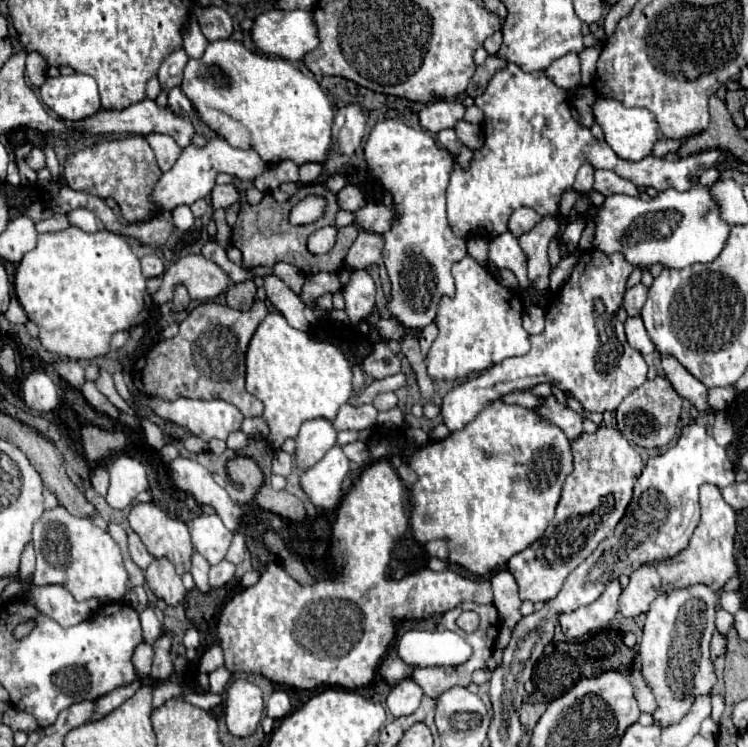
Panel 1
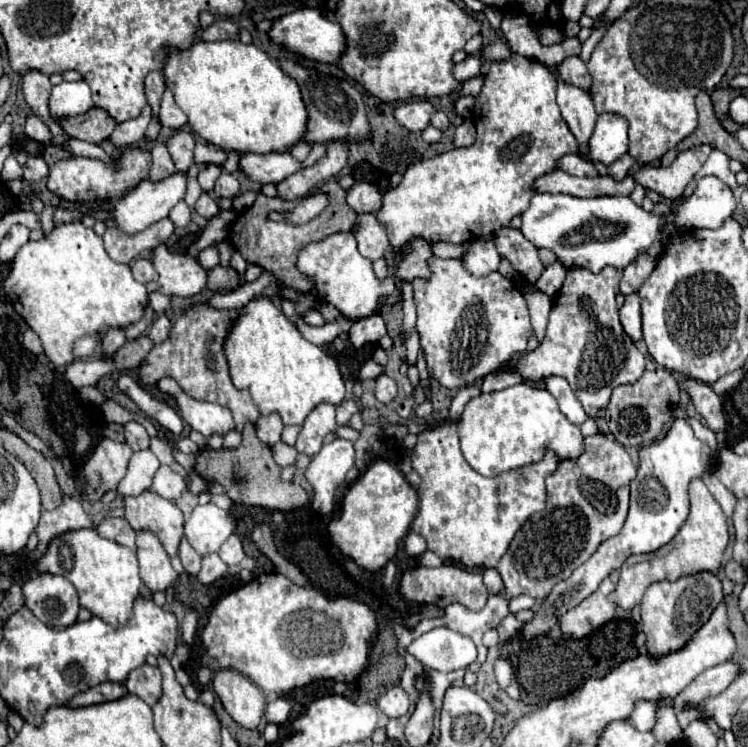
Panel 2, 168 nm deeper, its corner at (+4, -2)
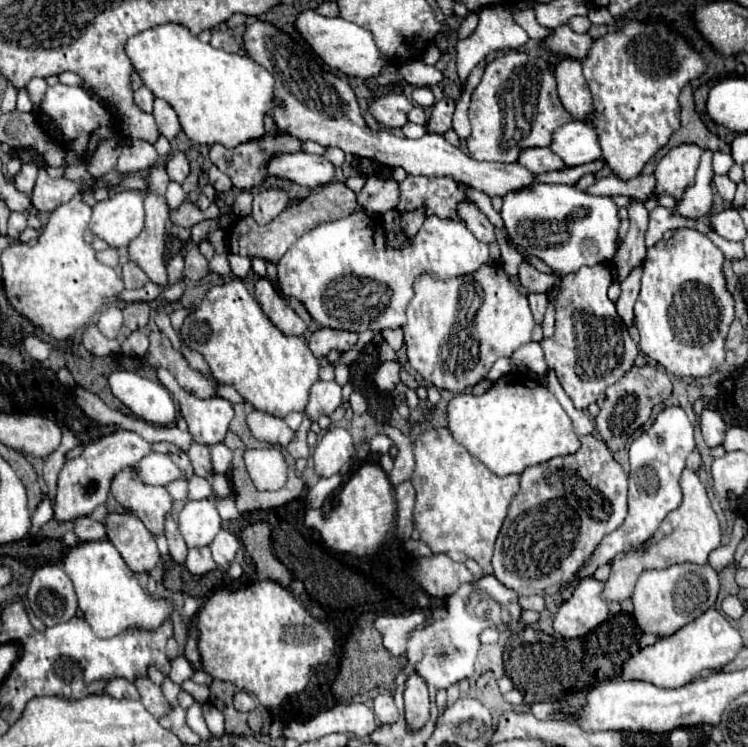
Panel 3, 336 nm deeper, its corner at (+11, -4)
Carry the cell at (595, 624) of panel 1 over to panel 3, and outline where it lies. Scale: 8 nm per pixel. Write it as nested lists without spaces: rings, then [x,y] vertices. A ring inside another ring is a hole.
[[[594,577],[582,579],[572,597],[560,605],[554,617],[554,629],[568,639],[576,639],[606,621],[608,605],[600,597],[602,587],[604,585]]]

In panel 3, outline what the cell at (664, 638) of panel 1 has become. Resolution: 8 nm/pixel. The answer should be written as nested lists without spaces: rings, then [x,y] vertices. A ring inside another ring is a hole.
[[[680,563],[658,571],[644,571],[638,577],[631,600],[634,603],[634,617],[644,633],[654,633],[660,637],[676,633],[680,627],[688,625],[700,617],[706,609],[716,603],[718,595],[718,573],[710,565]]]

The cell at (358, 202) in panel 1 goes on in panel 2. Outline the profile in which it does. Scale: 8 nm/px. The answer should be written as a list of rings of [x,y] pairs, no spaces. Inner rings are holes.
[[[355,183],[347,191],[347,205],[355,213],[375,213],[381,207],[381,193],[371,183]]]

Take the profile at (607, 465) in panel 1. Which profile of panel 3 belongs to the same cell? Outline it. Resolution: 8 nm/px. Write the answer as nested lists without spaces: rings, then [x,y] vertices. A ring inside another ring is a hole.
[[[594,435],[582,437],[582,447],[574,455],[554,457],[550,461],[530,465],[520,473],[520,491],[510,503],[504,525],[498,533],[492,567],[494,575],[518,595],[554,595],[574,579],[578,569],[592,557],[598,543],[618,529],[626,517],[628,475],[612,457],[602,439]]]

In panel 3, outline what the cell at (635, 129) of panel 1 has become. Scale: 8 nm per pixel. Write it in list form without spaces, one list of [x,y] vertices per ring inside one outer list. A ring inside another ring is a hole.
[[[570,121],[558,127],[552,133],[552,143],[548,149],[556,153],[566,163],[566,167],[592,163],[602,157],[598,133],[584,121]]]

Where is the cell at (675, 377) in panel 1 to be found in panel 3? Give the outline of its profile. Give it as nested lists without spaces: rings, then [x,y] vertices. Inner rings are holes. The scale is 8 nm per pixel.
[[[704,409],[700,415],[700,429],[702,429],[702,437],[706,441],[708,447],[716,447],[724,443],[724,433],[726,433],[726,425],[722,421],[722,417],[716,411]]]

